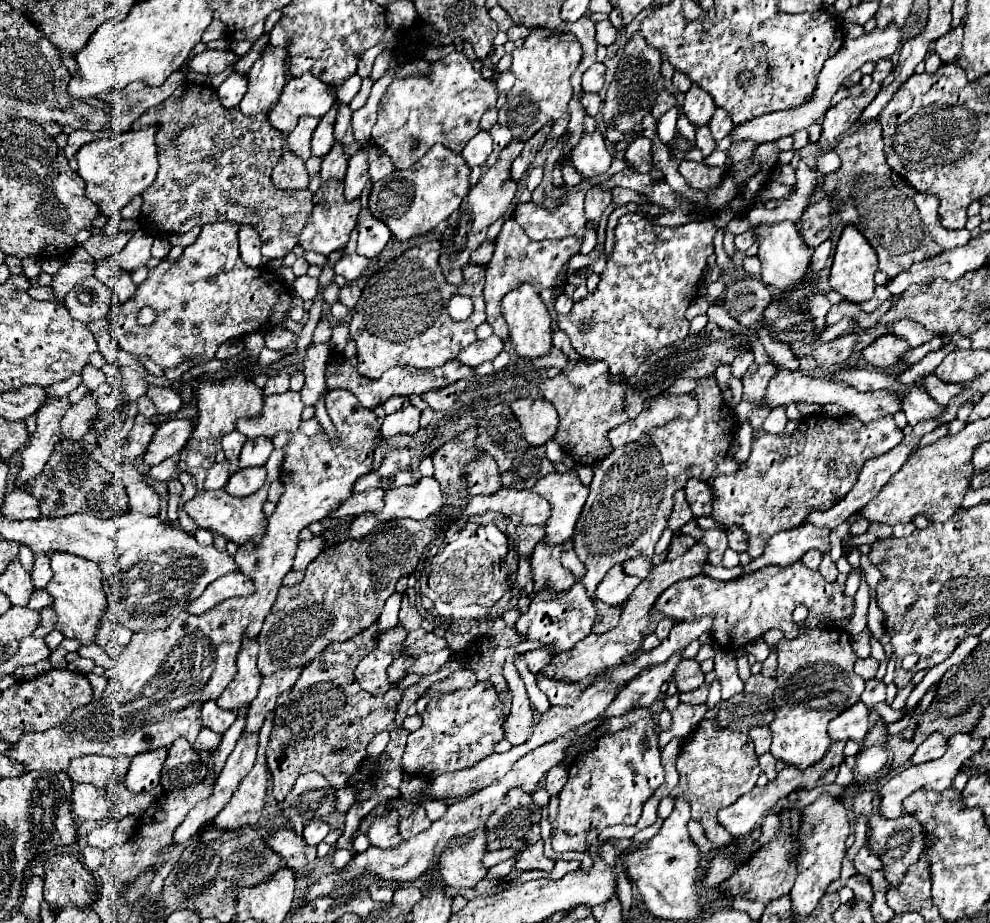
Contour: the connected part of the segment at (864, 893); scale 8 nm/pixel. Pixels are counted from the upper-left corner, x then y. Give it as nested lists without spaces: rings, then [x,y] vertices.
[[[854,875],[852,879],[846,881],[846,887],[850,887],[854,891],[854,895],[858,899],[864,899],[866,903],[872,901],[874,897],[874,891],[872,891],[872,885],[870,885],[870,879],[864,877],[864,875]]]

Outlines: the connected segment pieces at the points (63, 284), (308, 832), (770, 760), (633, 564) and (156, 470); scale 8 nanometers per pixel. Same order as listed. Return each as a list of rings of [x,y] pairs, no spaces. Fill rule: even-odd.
[[[66,263],[60,267],[56,275],[52,275],[52,293],[56,299],[64,299],[64,295],[84,277],[92,275],[92,265],[94,263]]]
[[[312,821],[312,823],[308,823],[308,827],[304,829],[302,837],[306,839],[308,845],[318,845],[328,833],[330,833],[330,825],[328,825],[328,823],[324,823],[324,821]]]
[[[764,753],[764,755],[760,757],[760,769],[768,775],[768,779],[774,779],[774,777],[776,777],[774,765],[776,765],[776,759],[774,759],[770,753]]]
[[[640,556],[636,559],[630,559],[624,562],[622,564],[622,567],[624,567],[624,571],[628,575],[637,576],[638,578],[643,580],[646,578],[646,575],[648,575],[651,565],[652,564],[649,561]]]
[[[166,459],[164,463],[150,469],[150,475],[158,481],[170,481],[176,475],[176,463],[172,459]]]

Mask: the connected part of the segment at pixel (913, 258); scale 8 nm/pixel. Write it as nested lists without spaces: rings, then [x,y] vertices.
[[[878,121],[868,123],[868,127],[860,127],[852,135],[846,135],[834,151],[840,155],[842,167],[836,173],[826,175],[824,189],[830,195],[836,195],[842,203],[840,211],[832,215],[832,227],[836,227],[840,221],[846,225],[856,225],[876,249],[880,271],[884,271],[890,279],[902,271],[908,271],[914,263],[926,261],[952,247],[966,245],[972,239],[970,231],[966,229],[944,229],[938,217],[940,201],[934,195],[924,195],[908,187],[904,179],[900,179],[900,175],[888,167]]]

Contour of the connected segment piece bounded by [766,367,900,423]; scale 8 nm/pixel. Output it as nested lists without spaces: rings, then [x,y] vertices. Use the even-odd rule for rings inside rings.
[[[778,367],[778,375],[772,379],[772,383],[768,385],[768,397],[766,397],[766,403],[772,405],[772,407],[778,407],[778,405],[786,405],[786,403],[818,403],[818,405],[828,405],[828,403],[836,403],[840,407],[846,409],[846,413],[850,415],[856,415],[862,423],[870,423],[870,421],[876,421],[880,417],[886,417],[886,415],[894,415],[896,411],[900,411],[900,399],[896,399],[896,395],[888,393],[888,391],[874,391],[874,393],[860,393],[856,391],[854,387],[848,387],[846,383],[838,383],[838,381],[832,381],[828,377],[820,377],[820,379],[814,379],[814,377],[806,377],[802,371],[788,371],[788,369],[782,369]]]

